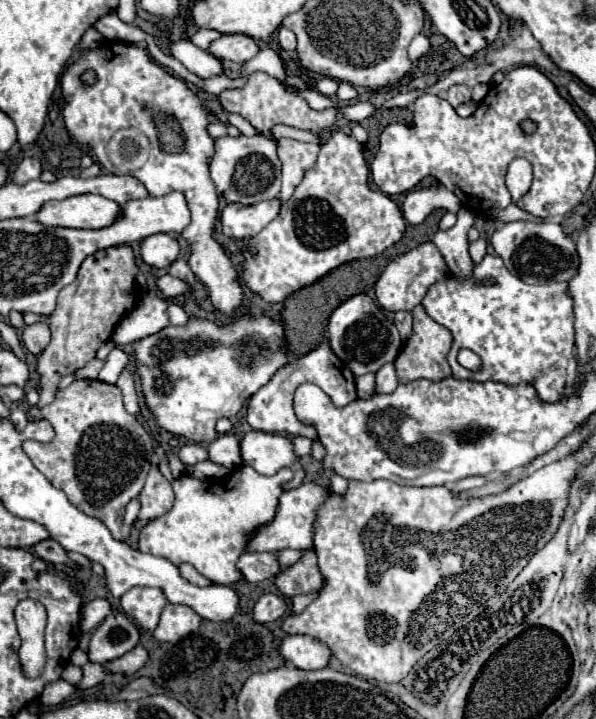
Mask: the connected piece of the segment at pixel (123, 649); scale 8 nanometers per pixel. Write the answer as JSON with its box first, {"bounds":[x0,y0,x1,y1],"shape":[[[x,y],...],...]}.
{"bounds":[89,612,139,664],"shape":[[[111,612],[93,632],[89,644],[89,660],[107,664],[133,650],[139,642],[139,630],[123,612]]]}

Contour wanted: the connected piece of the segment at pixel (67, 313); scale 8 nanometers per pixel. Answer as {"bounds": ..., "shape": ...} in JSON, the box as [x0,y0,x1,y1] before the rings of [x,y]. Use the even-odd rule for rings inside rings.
{"bounds":[37,244,139,406],"shape":[[[129,244],[111,246],[87,256],[79,268],[75,282],[59,292],[57,308],[49,316],[51,342],[39,354],[37,360],[39,386],[41,386],[39,406],[53,402],[61,378],[65,374],[77,372],[87,362],[91,362],[97,350],[111,338],[117,322],[137,304],[139,300],[139,290],[135,282],[137,274],[139,266],[133,248]]]}

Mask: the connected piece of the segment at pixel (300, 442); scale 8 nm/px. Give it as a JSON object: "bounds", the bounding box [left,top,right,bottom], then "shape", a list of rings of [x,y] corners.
{"bounds":[293,436,319,456],"shape":[[[295,436],[295,438],[293,438],[293,444],[295,444],[295,454],[299,454],[299,456],[307,456],[307,454],[311,454],[311,448],[313,448],[313,444],[315,444],[317,440],[319,440],[319,438]]]}

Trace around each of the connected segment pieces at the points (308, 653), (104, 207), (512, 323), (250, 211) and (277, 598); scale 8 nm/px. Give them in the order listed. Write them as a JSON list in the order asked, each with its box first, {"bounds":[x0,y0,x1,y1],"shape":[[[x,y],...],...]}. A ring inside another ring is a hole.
[{"bounds":[279,636,331,670],"shape":[[[287,636],[279,648],[281,656],[301,670],[327,668],[331,650],[313,636]]]},{"bounds":[37,194,121,228],"shape":[[[81,194],[65,200],[51,200],[37,212],[37,220],[45,226],[65,228],[105,228],[121,216],[121,206],[97,194]]]},{"bounds":[421,254,575,402],"shape":[[[487,254],[481,264],[475,264],[471,280],[449,276],[445,282],[433,284],[421,302],[427,314],[451,330],[453,346],[447,356],[453,378],[463,380],[495,380],[505,384],[531,382],[545,402],[557,402],[563,396],[567,362],[575,342],[573,302],[567,296],[567,284],[547,282],[527,286],[501,262],[499,256]],[[491,278],[495,284],[479,284]],[[469,348],[481,358],[479,370],[467,370],[457,362],[457,352]]]},{"bounds":[221,198,283,238],"shape":[[[279,198],[265,200],[259,204],[227,204],[221,212],[223,234],[229,238],[247,238],[259,234],[281,210],[283,202]]]},{"bounds":[253,594,289,624],"shape":[[[263,594],[253,608],[253,618],[261,624],[269,624],[283,618],[287,610],[289,610],[287,598],[281,598],[281,594]]]}]

